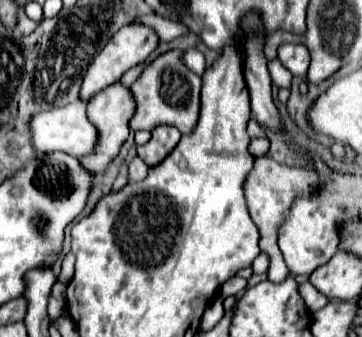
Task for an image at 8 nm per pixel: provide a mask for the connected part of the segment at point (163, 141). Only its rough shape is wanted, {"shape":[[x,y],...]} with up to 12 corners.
{"shape":[[156,127],[138,157],[156,167],[178,145],[180,131]]}

